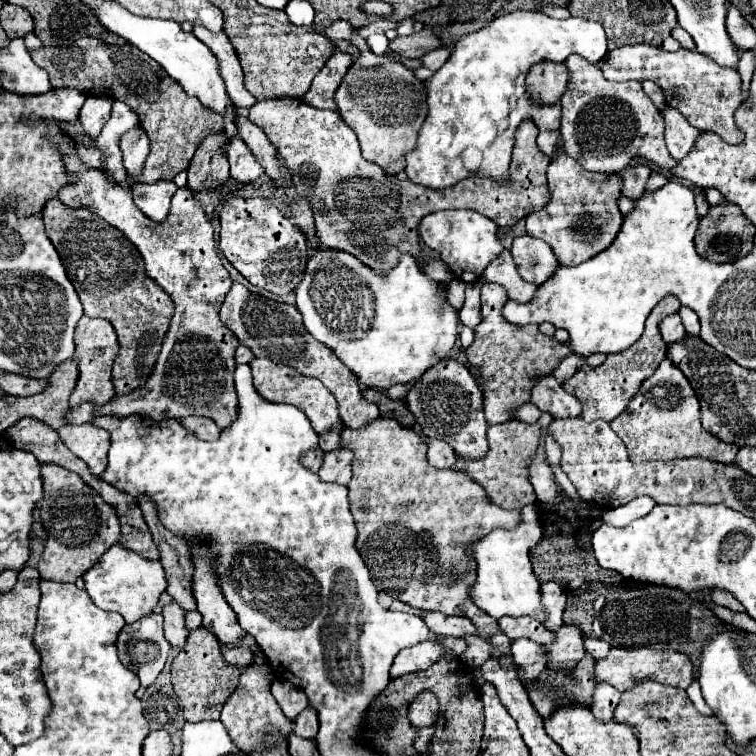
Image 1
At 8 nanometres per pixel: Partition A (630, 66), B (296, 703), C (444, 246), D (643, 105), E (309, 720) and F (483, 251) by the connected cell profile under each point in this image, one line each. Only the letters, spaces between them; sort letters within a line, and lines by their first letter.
A
B
C F
D
E

